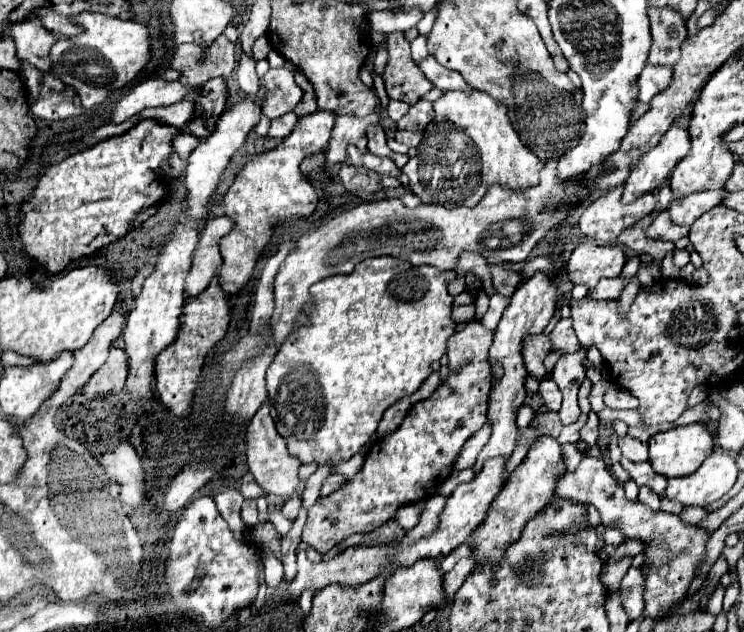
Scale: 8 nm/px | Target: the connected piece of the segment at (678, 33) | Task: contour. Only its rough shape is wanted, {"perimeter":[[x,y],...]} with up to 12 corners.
{"perimeter":[[649,7],[651,65],[675,65],[687,37],[673,9]]}

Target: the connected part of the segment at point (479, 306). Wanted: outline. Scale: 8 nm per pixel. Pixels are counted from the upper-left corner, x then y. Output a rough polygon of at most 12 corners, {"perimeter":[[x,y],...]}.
{"perimeter":[[483,288],[474,305],[475,319],[481,320],[489,308],[489,297]]}

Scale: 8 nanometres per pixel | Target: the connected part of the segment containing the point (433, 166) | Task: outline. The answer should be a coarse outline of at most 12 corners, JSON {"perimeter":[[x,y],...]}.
{"perimeter":[[483,91],[433,103],[403,173],[427,205],[523,191],[547,159]]}

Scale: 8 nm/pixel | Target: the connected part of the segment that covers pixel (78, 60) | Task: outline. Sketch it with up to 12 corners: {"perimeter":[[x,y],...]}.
{"perimeter":[[81,13],[53,73],[87,109],[149,63],[141,23]]}

